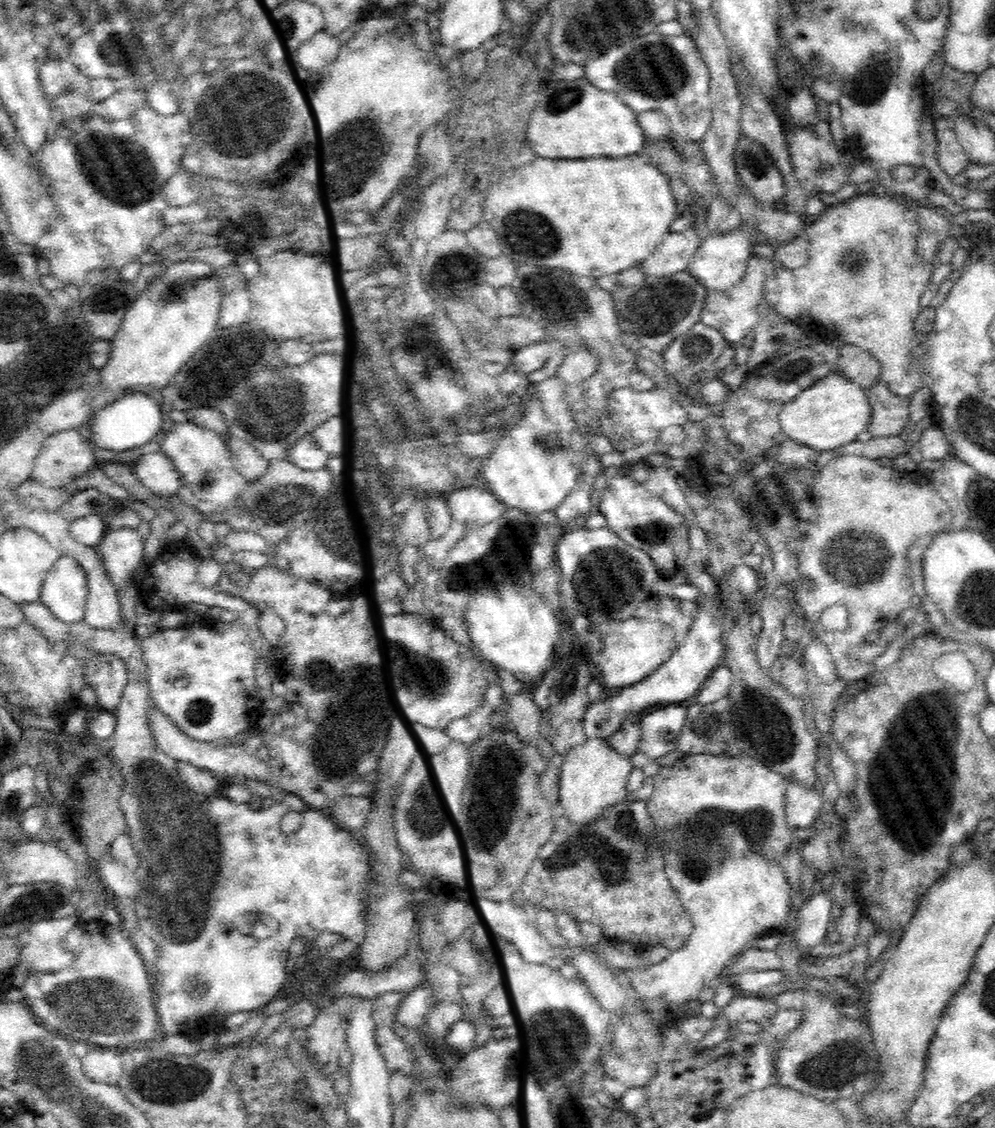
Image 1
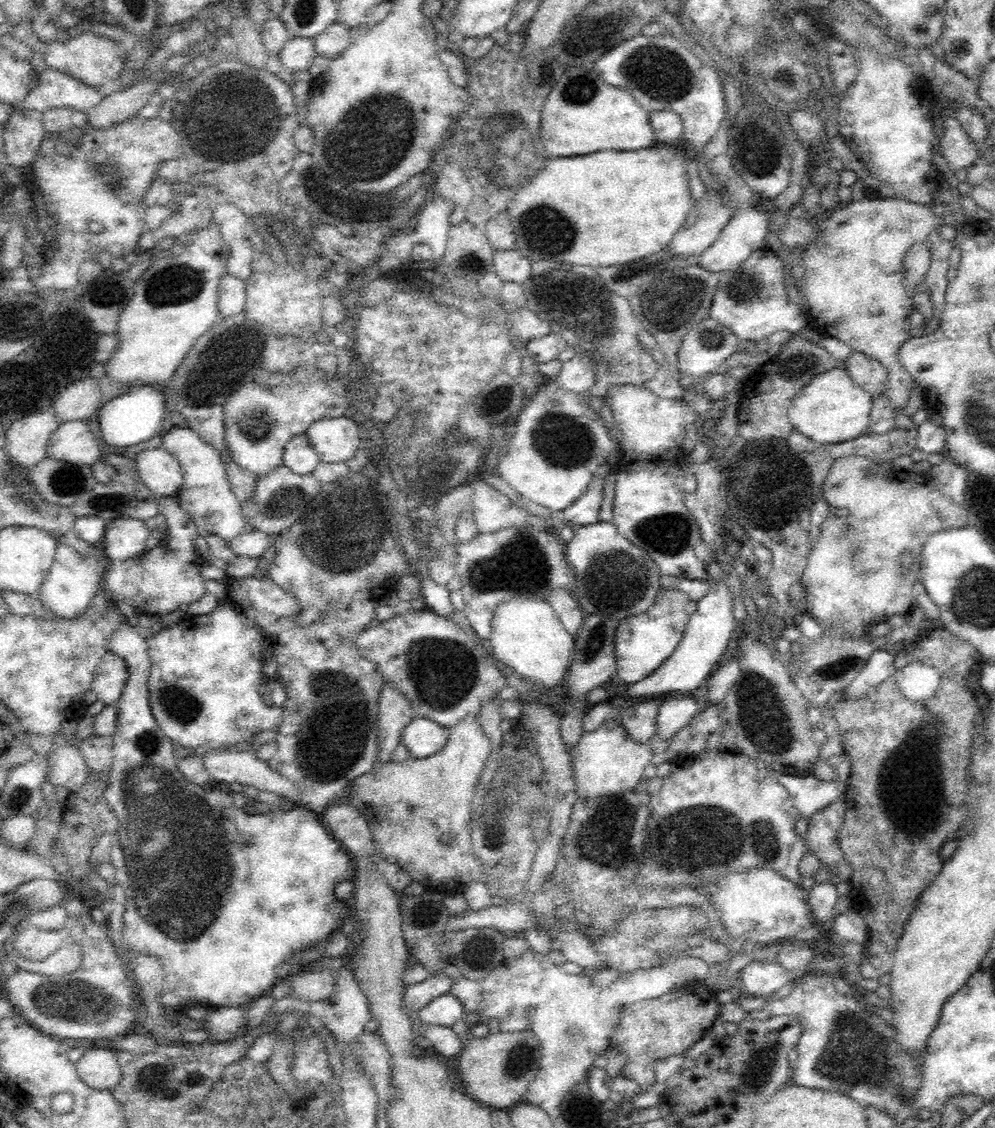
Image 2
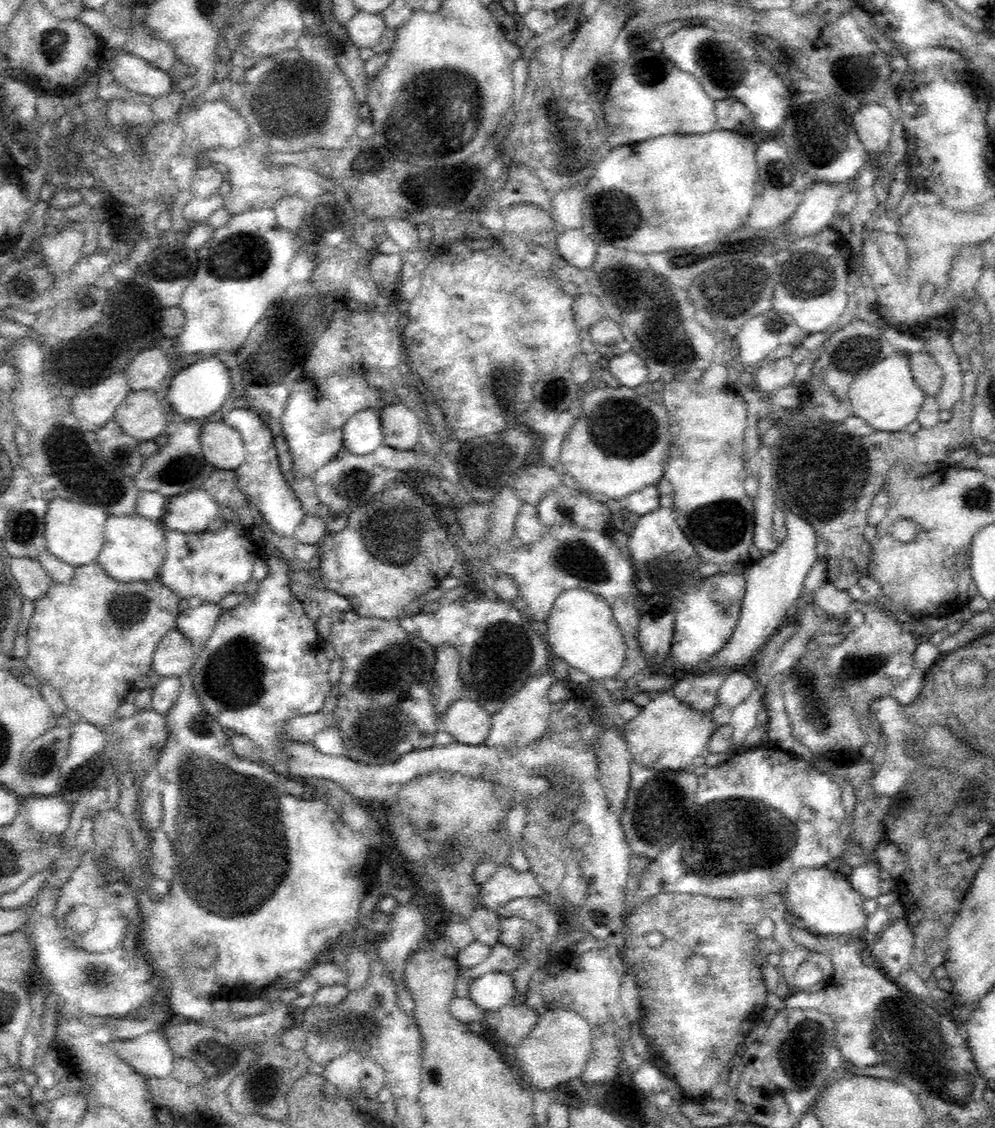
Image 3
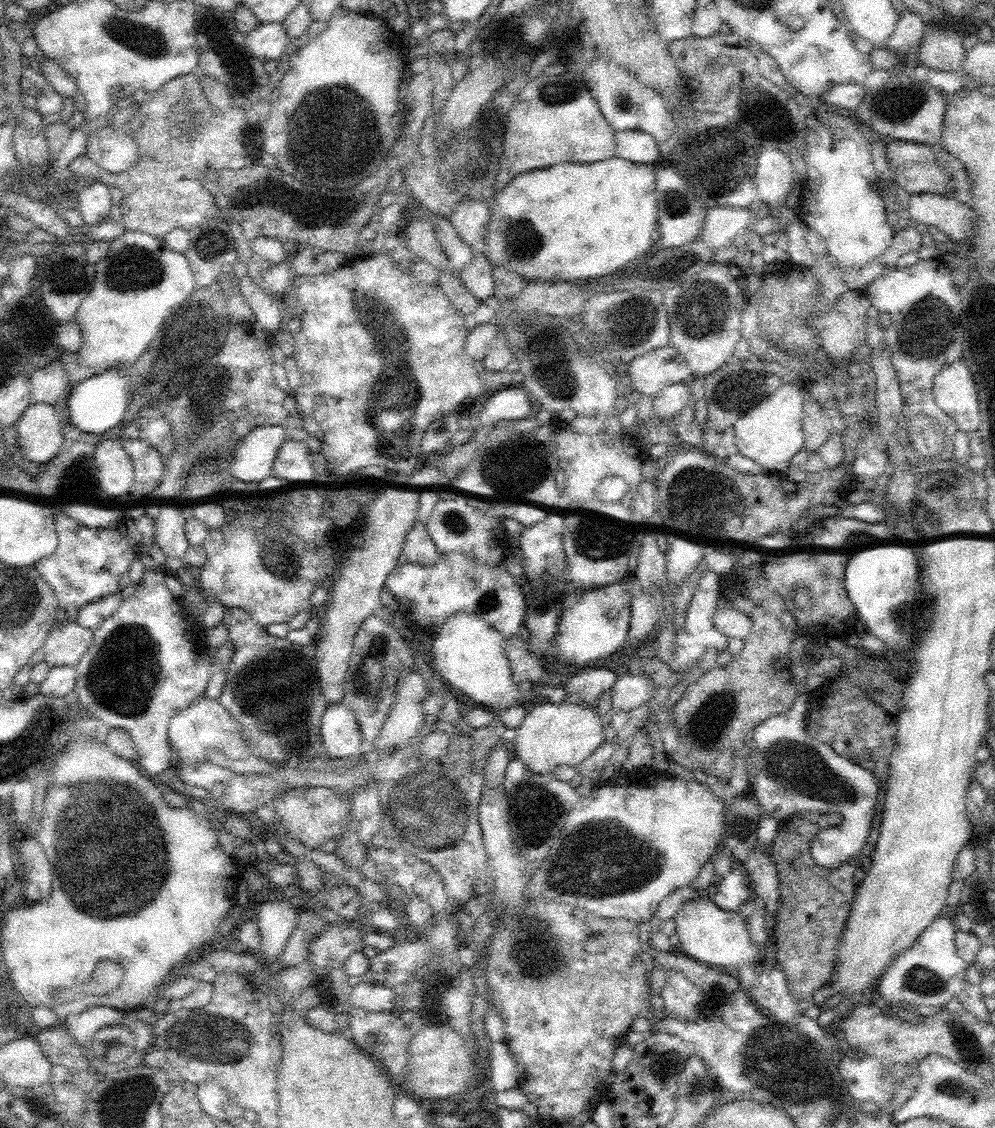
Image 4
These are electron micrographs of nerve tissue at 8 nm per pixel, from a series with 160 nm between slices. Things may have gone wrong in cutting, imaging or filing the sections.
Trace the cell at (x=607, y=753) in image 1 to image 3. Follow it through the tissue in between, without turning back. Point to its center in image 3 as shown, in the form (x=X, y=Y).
(x=665, y=736)

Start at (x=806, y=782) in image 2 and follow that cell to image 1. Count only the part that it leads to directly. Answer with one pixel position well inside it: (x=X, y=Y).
(x=803, y=806)

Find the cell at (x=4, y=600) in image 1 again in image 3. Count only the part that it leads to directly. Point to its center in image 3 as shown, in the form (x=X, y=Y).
(x=35, y=582)

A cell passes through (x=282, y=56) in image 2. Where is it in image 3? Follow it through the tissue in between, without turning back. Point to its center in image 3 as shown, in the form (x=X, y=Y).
(x=366, y=30)

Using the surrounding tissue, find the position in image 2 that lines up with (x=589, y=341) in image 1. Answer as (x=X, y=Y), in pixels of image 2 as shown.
(x=598, y=339)

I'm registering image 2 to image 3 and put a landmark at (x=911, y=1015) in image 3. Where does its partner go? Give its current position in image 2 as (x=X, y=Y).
(x=866, y=1022)

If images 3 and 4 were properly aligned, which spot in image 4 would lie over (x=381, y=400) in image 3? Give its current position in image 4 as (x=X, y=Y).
(x=268, y=430)

